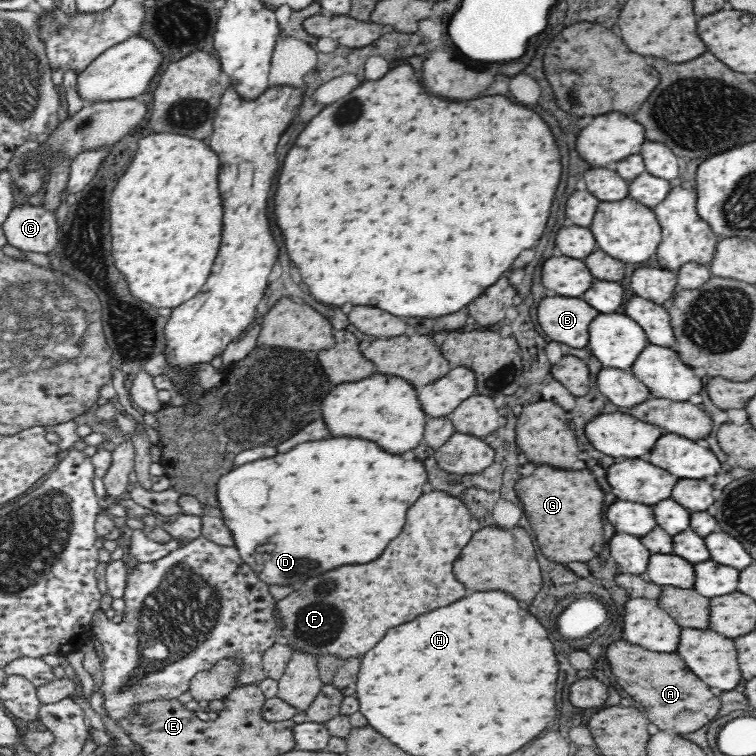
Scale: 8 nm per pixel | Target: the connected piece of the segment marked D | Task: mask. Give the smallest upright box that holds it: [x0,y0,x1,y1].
[212,436,426,590]

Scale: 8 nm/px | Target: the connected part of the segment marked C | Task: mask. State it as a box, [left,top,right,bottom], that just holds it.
[2,202,58,255]

